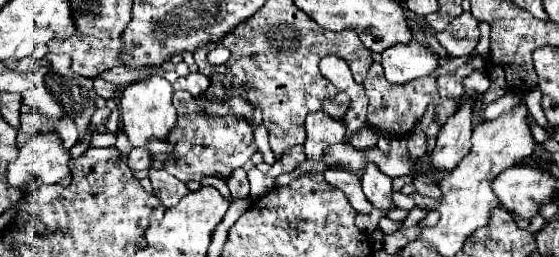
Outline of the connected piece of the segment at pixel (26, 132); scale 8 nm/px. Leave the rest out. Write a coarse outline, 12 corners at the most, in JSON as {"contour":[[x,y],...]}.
{"contour":[[22,113],[18,147],[40,131],[40,113]]}

